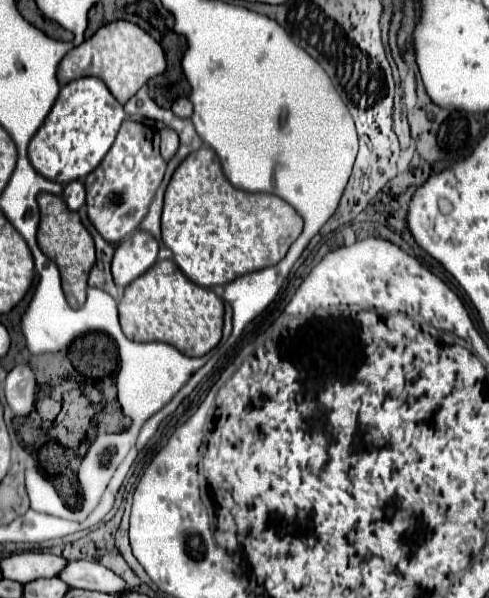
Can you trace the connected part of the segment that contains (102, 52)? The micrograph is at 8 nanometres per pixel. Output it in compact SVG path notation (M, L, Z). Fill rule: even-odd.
M120 20L102 26L92 38L72 48L58 66L58 82L60 86L64 86L80 76L96 76L108 86L108 90L120 104L126 104L150 78L162 74L164 70L166 56L162 46L148 32L140 30L140 26Z

